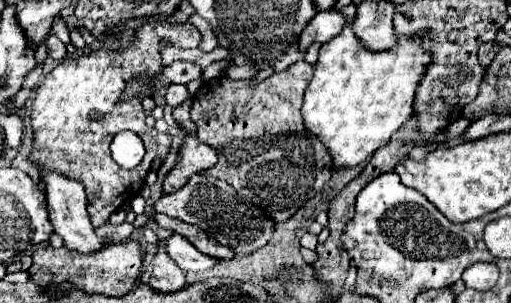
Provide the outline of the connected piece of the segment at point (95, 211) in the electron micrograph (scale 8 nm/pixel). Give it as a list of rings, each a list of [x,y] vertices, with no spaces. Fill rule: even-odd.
[[[147,21],[139,29],[137,41],[125,51],[97,51],[77,59],[67,59],[57,65],[43,83],[37,87],[37,95],[31,107],[31,129],[33,129],[33,149],[29,159],[37,165],[39,171],[57,171],[65,177],[71,177],[83,183],[87,193],[87,211],[93,227],[105,225],[109,215],[129,203],[143,187],[147,173],[151,171],[153,161],[165,161],[173,145],[171,133],[159,133],[145,125],[145,111],[141,97],[135,101],[119,101],[127,81],[141,74],[151,78],[160,74],[163,63],[160,54],[160,41],[169,45],[191,49],[201,41],[199,31],[193,25],[173,25],[173,23],[151,23]],[[91,113],[101,113],[99,119],[93,119]],[[129,129],[141,137],[145,143],[145,157],[135,169],[123,169],[111,159],[109,145],[113,137]]]

